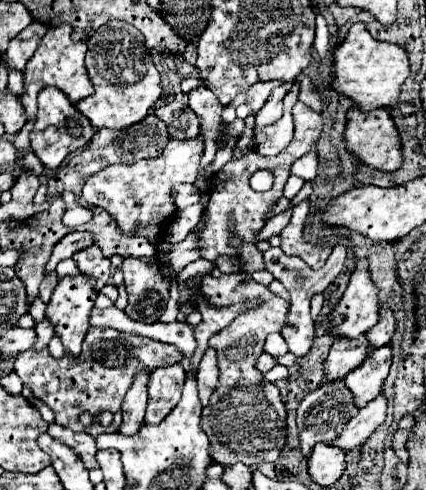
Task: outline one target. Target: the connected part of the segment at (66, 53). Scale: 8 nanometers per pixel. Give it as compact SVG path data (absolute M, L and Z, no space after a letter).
M51 26L47 30L47 34L41 38L39 48L31 56L31 60L27 62L25 72L23 72L25 92L21 94L19 100L25 108L27 118L33 118L37 114L37 92L45 86L57 86L61 92L65 92L65 96L73 104L77 104L81 98L87 98L87 94L93 92L93 84L91 84L87 70L85 70L85 64L83 64L85 52L87 52L85 42L71 40L71 26Z

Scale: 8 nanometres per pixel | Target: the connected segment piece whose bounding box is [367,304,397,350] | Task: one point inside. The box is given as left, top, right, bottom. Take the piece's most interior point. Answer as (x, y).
(381, 333)

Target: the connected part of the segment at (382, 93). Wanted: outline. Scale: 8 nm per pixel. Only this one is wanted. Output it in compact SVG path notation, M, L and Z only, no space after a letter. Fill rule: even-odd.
M355 22L349 28L347 38L335 50L335 78L331 86L341 94L349 96L357 102L361 110L375 110L375 108L393 108L397 106L401 86L409 78L409 54L405 48L393 42L375 40L363 22Z

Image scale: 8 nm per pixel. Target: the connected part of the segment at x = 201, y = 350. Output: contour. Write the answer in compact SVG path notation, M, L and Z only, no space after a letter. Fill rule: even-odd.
M201 296L201 298L199 298L199 304L197 304L197 310L203 314L203 322L195 328L195 338L197 338L199 348L196 348L192 358L194 372L198 369L201 354L205 354L205 350L207 350L209 338L211 338L217 330L225 328L225 326L237 316L237 312L241 311L241 306L236 304L226 308L219 308L219 306L209 304L209 302Z

